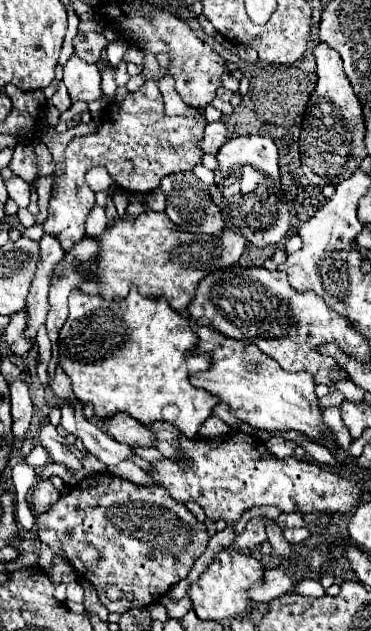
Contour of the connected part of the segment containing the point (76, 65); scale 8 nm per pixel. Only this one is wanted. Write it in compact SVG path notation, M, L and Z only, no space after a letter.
M76 55L68 59L64 65L64 85L68 87L70 99L76 101L96 101L102 97L100 87L100 69L98 65L90 65Z

